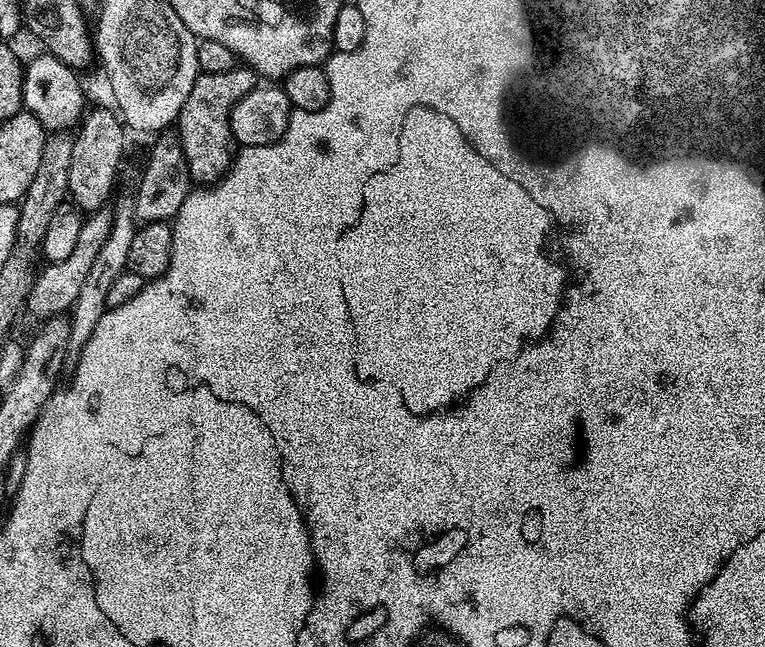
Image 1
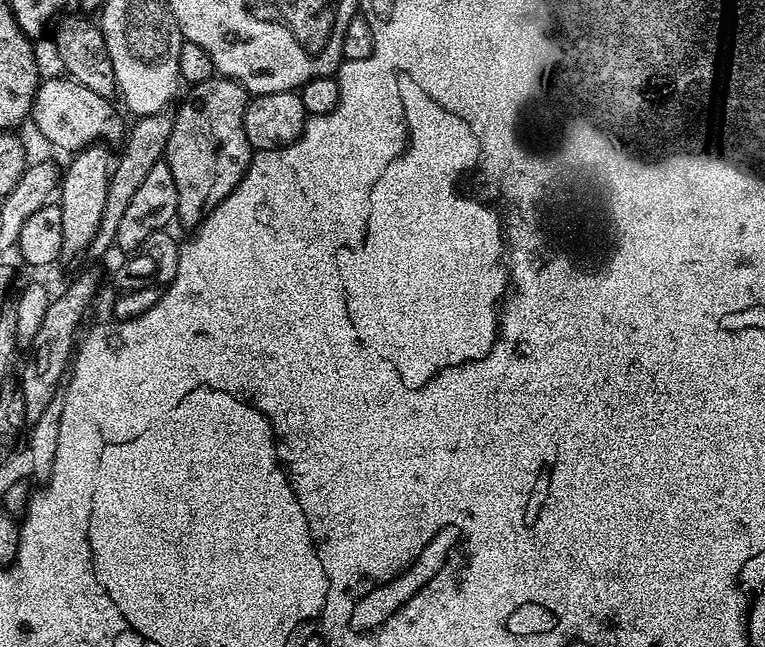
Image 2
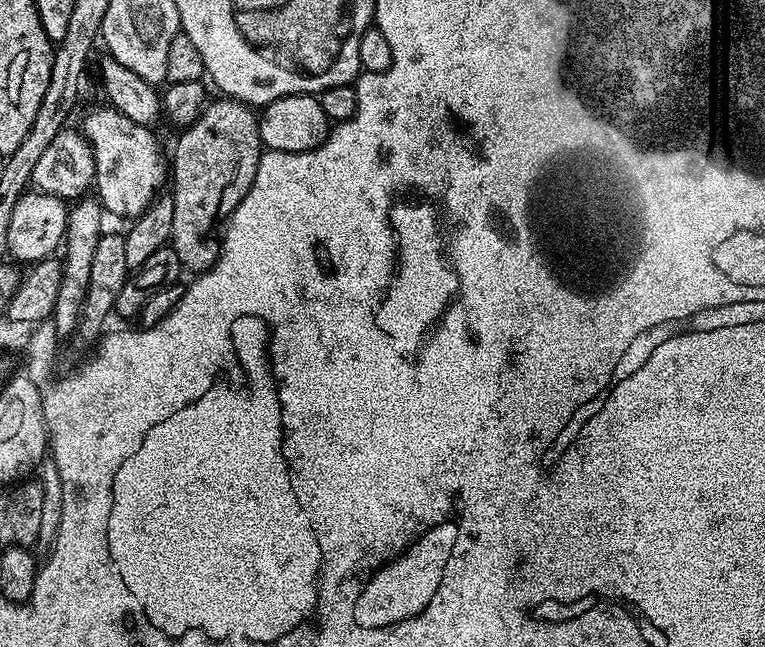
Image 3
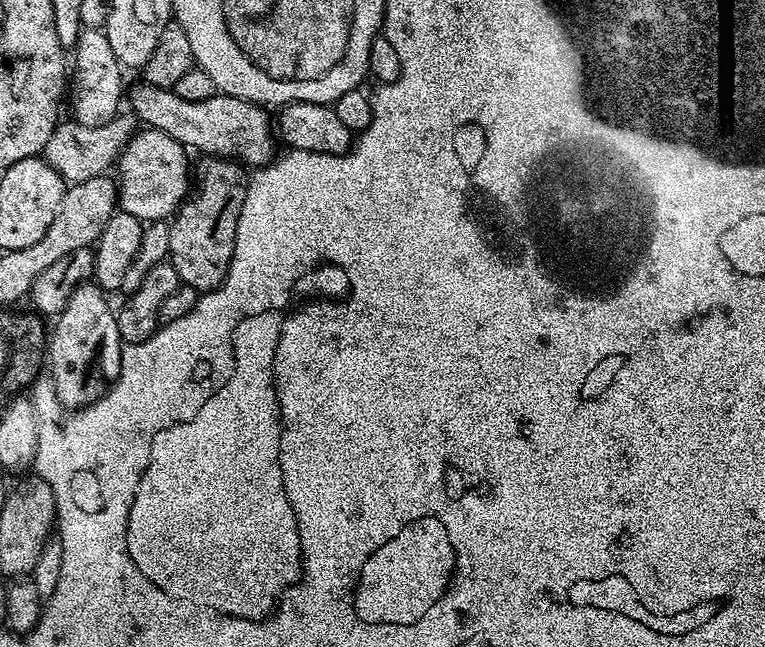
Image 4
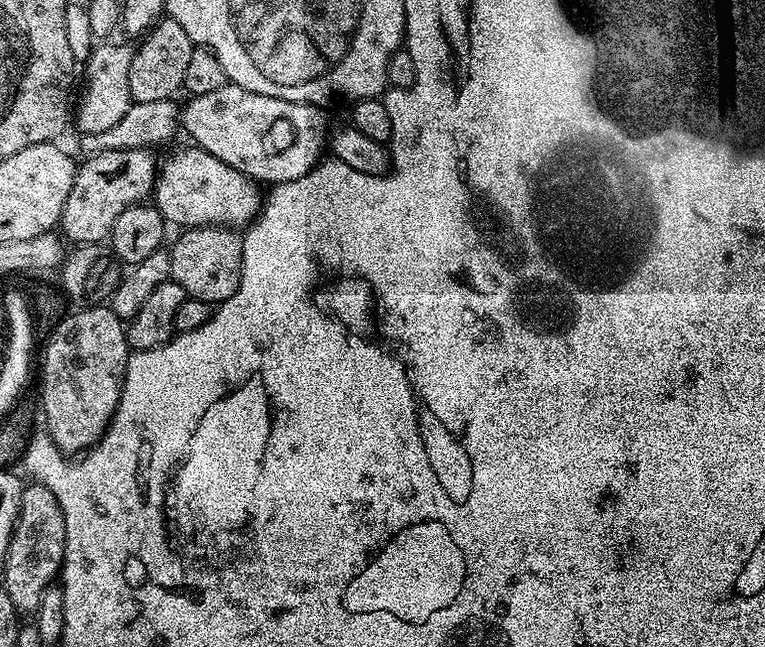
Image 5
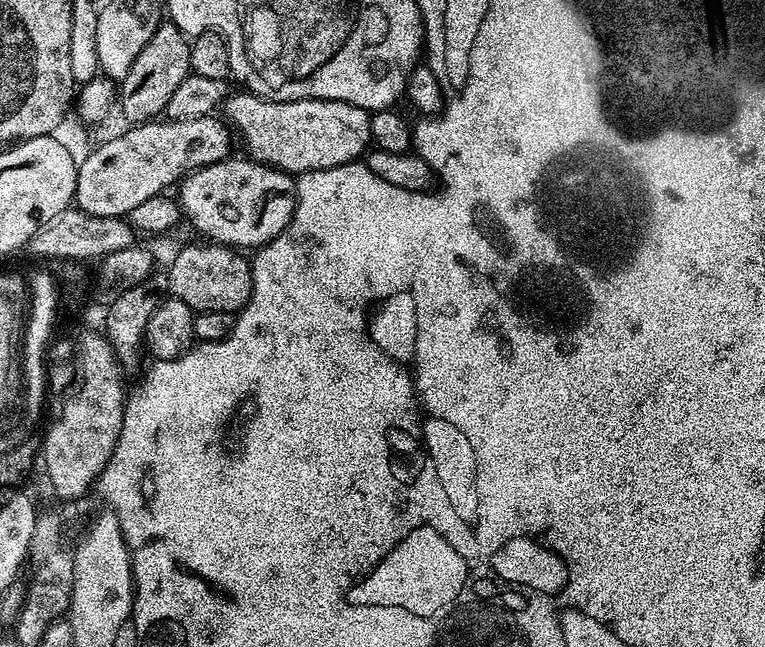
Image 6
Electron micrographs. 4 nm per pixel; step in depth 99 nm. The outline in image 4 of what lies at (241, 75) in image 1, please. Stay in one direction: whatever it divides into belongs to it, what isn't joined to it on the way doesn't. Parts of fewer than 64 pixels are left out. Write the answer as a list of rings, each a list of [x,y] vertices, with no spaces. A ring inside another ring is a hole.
[[[210,156],[201,161],[194,168],[195,175],[200,175],[200,189],[195,189],[191,199],[180,205],[178,215],[168,226],[170,263],[178,270],[181,285],[189,284],[199,294],[215,290],[230,270],[238,218],[248,193],[245,169],[235,159]]]

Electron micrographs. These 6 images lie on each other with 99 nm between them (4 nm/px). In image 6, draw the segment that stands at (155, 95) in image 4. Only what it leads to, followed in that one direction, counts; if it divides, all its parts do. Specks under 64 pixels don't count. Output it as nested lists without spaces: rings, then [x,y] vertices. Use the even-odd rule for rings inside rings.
[[[236,90],[222,105],[225,121],[240,135],[249,157],[259,164],[269,164],[289,174],[330,170],[334,166],[355,164],[369,151],[372,144],[370,132],[370,114],[365,108],[354,106],[350,102],[337,100],[268,100],[265,96],[255,96],[247,90]]]

